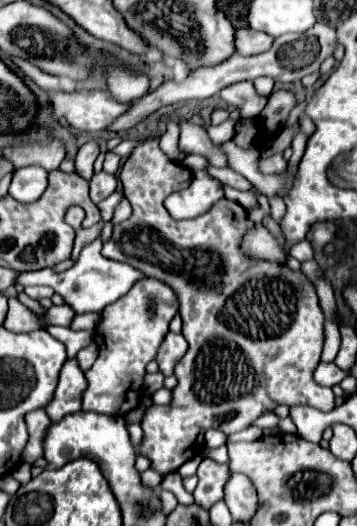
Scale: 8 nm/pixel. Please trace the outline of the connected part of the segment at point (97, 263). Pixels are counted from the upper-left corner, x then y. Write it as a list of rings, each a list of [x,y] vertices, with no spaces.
[[[96,240],[94,244],[86,246],[82,250],[82,254],[78,256],[76,264],[64,272],[55,273],[51,268],[36,270],[36,272],[22,272],[16,276],[16,284],[22,286],[50,286],[56,290],[56,294],[60,294],[68,306],[72,306],[78,314],[84,312],[102,312],[108,304],[116,302],[118,298],[122,298],[124,294],[128,294],[128,290],[132,288],[132,284],[136,284],[138,280],[146,278],[140,270],[128,266],[128,264],[120,264],[116,260],[108,260],[100,254],[102,242]]]

